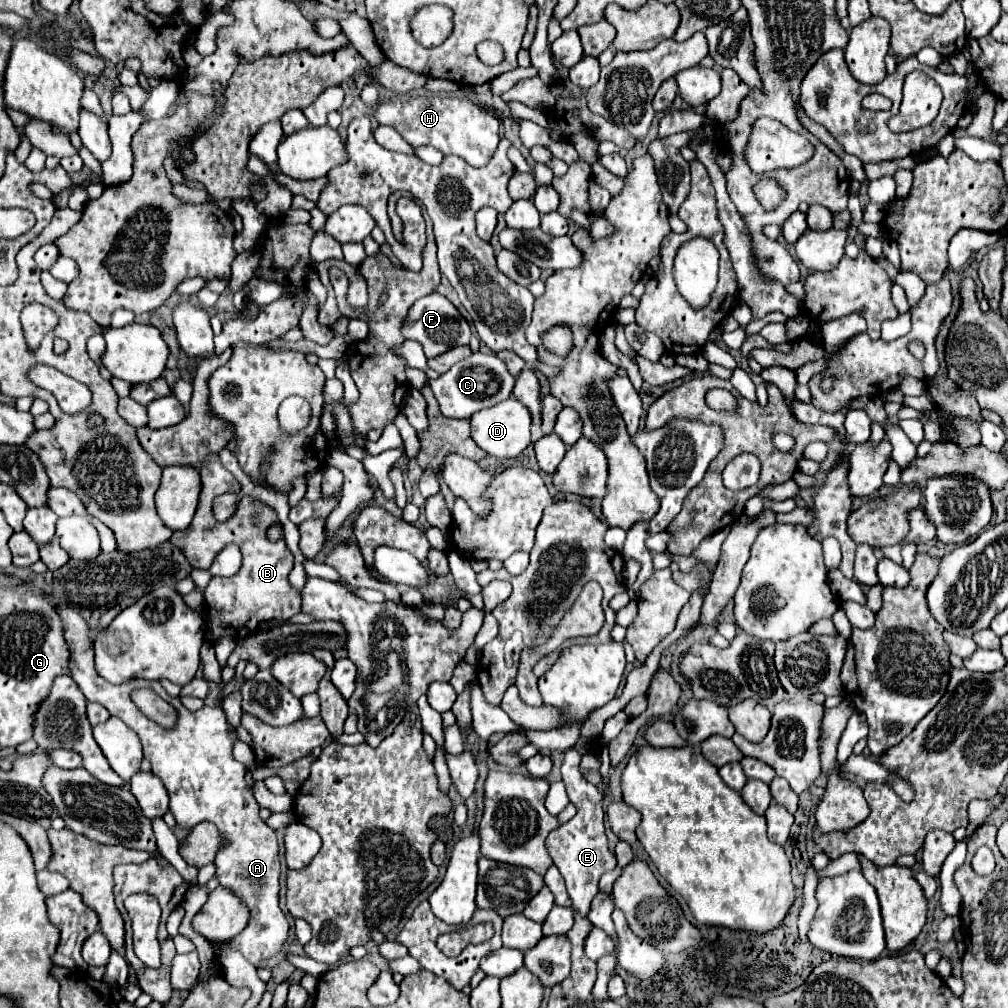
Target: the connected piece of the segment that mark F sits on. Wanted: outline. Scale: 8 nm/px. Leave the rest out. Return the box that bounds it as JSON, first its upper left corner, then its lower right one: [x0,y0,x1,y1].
[402,292,472,358]

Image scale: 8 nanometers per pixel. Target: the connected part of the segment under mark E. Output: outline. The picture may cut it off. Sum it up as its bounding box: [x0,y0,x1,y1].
[546,748,618,916]

